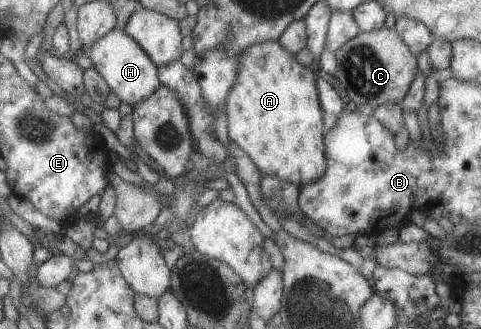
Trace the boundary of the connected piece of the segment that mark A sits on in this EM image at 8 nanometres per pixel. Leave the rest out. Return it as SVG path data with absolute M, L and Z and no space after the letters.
M269 40L252 45L243 53L238 67L238 80L227 98L229 139L236 141L267 175L296 183L299 187L321 180L328 166L326 134L323 117L325 110L320 100L317 71L305 66L281 40Z

